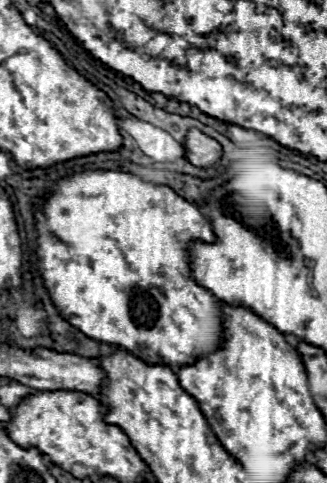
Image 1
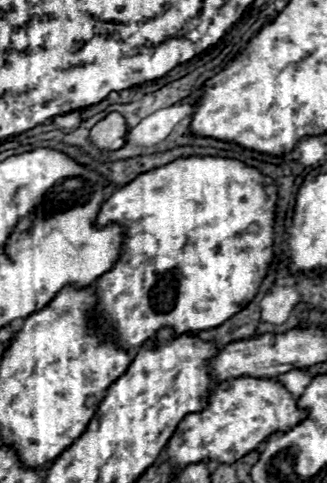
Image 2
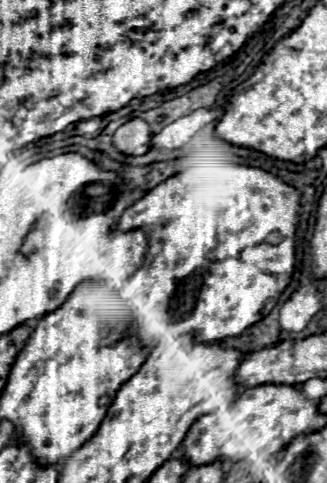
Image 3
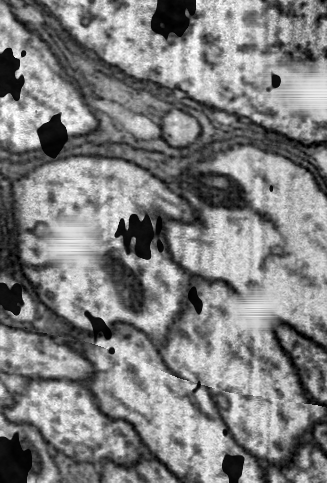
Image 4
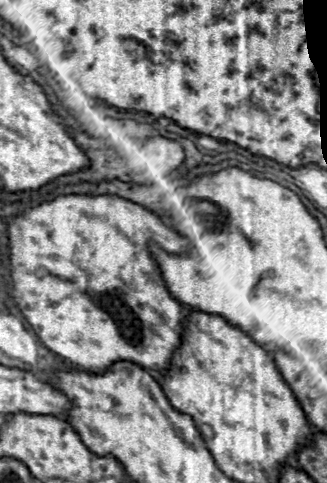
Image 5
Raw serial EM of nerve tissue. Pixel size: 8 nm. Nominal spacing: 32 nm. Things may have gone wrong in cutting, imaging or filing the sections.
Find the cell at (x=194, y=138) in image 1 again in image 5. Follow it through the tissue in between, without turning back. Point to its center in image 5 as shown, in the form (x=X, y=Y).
(x=163, y=157)

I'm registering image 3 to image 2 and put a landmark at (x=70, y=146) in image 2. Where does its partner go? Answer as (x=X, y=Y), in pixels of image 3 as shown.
(x=90, y=153)

